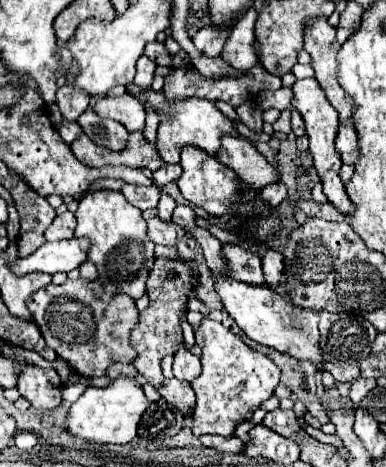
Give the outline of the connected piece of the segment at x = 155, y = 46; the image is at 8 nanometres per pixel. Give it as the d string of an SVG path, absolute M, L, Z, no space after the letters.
M153 40L153 42L147 42L147 46L145 46L145 54L153 60L153 62L157 62L157 64L171 64L171 56L169 56L169 52L165 50L165 46L161 44L161 42L157 42L157 40Z

